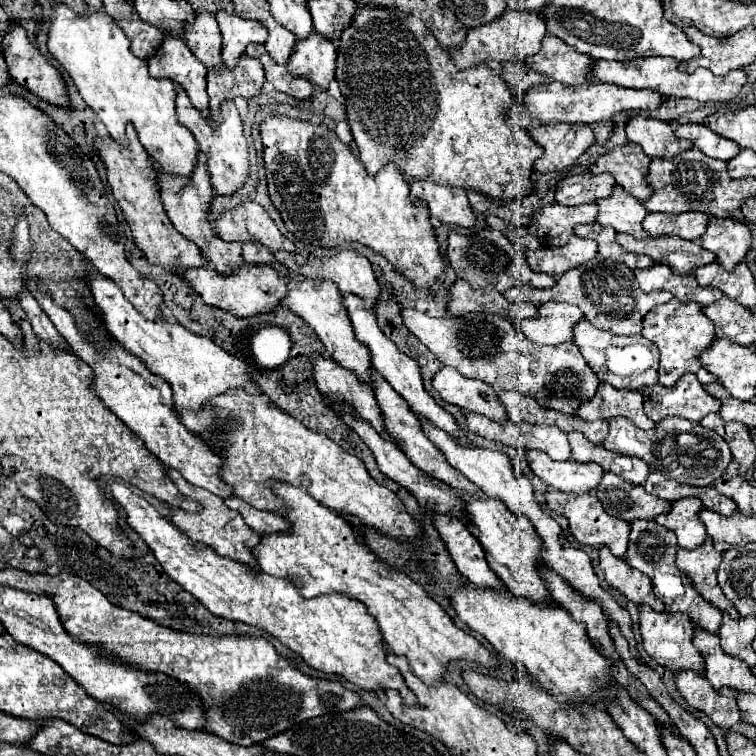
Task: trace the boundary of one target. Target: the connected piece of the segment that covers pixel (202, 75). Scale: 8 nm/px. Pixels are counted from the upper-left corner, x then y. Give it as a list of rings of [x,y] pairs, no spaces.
[[[166,34],[164,44],[154,58],[148,60],[152,78],[168,78],[176,82],[190,98],[192,106],[200,110],[202,118],[208,116],[208,94],[206,94],[206,66],[196,62],[196,56],[184,46],[184,40]]]

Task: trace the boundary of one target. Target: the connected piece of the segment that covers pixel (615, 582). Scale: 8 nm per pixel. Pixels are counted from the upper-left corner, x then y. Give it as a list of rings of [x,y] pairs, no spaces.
[[[600,548],[600,568],[606,576],[606,584],[616,588],[630,602],[634,602],[638,606],[646,604],[656,612],[666,610],[664,602],[654,596],[650,578],[646,574],[640,574],[640,570],[628,566],[624,560],[612,556],[608,548]]]

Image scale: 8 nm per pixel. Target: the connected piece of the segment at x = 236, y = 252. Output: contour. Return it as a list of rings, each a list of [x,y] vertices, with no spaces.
[[[198,162],[196,170],[192,174],[192,178],[170,178],[166,176],[162,170],[158,170],[158,182],[160,182],[160,192],[162,192],[162,202],[164,208],[168,212],[168,218],[172,220],[174,228],[184,234],[184,238],[188,238],[190,242],[196,242],[196,246],[206,254],[210,266],[224,276],[234,274],[240,266],[242,266],[242,250],[238,248],[238,244],[226,244],[218,238],[218,234],[214,232],[214,228],[210,226],[210,202],[212,202],[212,184],[208,178],[208,170],[206,164]]]

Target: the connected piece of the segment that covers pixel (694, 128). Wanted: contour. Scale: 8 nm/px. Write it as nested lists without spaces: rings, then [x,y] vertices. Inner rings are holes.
[[[680,124],[674,134],[676,138],[690,140],[698,150],[702,150],[706,156],[716,160],[728,162],[740,152],[740,146],[736,146],[736,142],[728,138],[720,138],[704,124]]]

